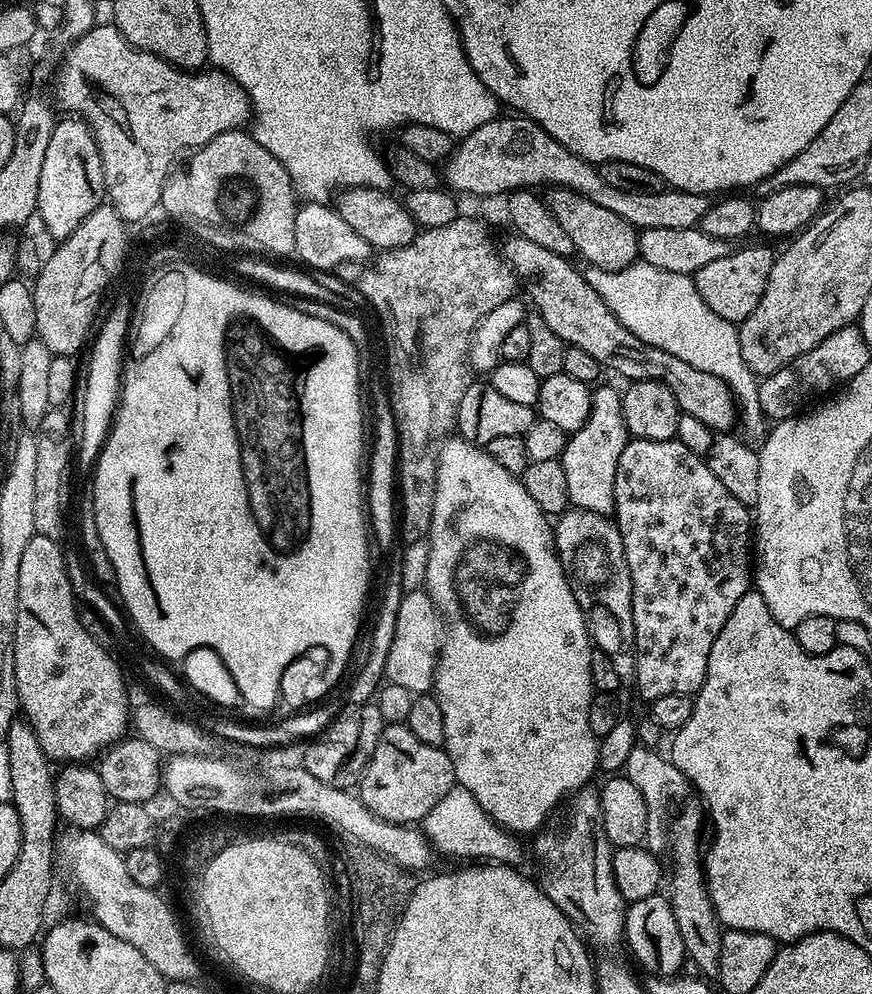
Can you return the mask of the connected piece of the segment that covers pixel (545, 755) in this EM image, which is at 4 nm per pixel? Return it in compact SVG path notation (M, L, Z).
M449 438L440 448L432 521L426 539L430 546L430 562L426 562L424 588L447 628L446 639L436 661L434 681L434 695L441 704L442 718L445 719L442 747L454 766L456 784L474 794L482 810L486 810L493 822L513 834L535 834L549 823L550 817L565 803L566 798L585 787L592 775L597 775L600 763L598 738L590 730L590 702L594 695L590 658L594 645L588 634L584 611L580 609L568 575L560 565L553 525L538 506L538 502L534 502L530 494L526 494L526 486L521 477L510 474L510 470L502 470L502 466L498 466L498 462L494 462L494 458L483 447L471 444L468 440Z

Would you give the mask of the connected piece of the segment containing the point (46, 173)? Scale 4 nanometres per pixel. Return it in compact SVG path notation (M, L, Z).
M60 118L54 126L54 134L50 134L50 142L46 149L46 158L42 161L42 178L38 178L38 202L36 211L40 212L46 230L59 242L64 240L84 221L95 208L101 207L105 199L104 175L102 174L102 158L98 154L96 140L88 123L79 118Z

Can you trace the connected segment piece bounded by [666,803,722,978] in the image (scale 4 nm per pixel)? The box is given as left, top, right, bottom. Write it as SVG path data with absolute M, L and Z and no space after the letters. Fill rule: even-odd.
M699 803L688 804L670 824L670 853L672 852L672 881L667 881L666 895L672 902L674 922L682 930L684 954L698 965L700 976L719 977L718 958L722 954L722 925L716 917L712 899L708 893L708 878L704 875L702 844L700 848L700 823L706 816Z

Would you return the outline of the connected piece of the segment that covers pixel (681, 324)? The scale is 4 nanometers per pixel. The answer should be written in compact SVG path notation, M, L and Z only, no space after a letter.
M643 262L617 272L588 266L583 269L583 274L586 282L590 282L600 295L600 301L615 314L622 326L626 326L626 330L630 330L630 334L642 338L642 342L650 346L658 346L658 350L674 354L674 358L682 358L682 362L694 366L694 370L706 370L706 374L725 380L738 401L742 428L744 424L745 430L757 437L765 431L766 417L758 400L760 380L742 358L737 325L726 318L718 318L718 314L706 306L693 277L670 274L670 270L658 270L658 266Z

